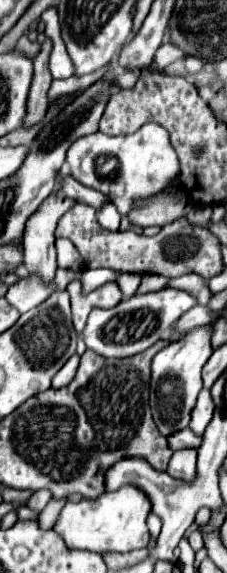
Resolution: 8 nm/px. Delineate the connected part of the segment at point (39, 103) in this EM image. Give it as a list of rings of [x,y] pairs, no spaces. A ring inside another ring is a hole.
[[[46,40],[42,42],[40,52],[34,56],[34,80],[28,94],[28,114],[26,114],[24,126],[38,124],[48,110],[48,88],[52,82],[52,76],[48,70],[50,50],[52,50],[52,42]]]

